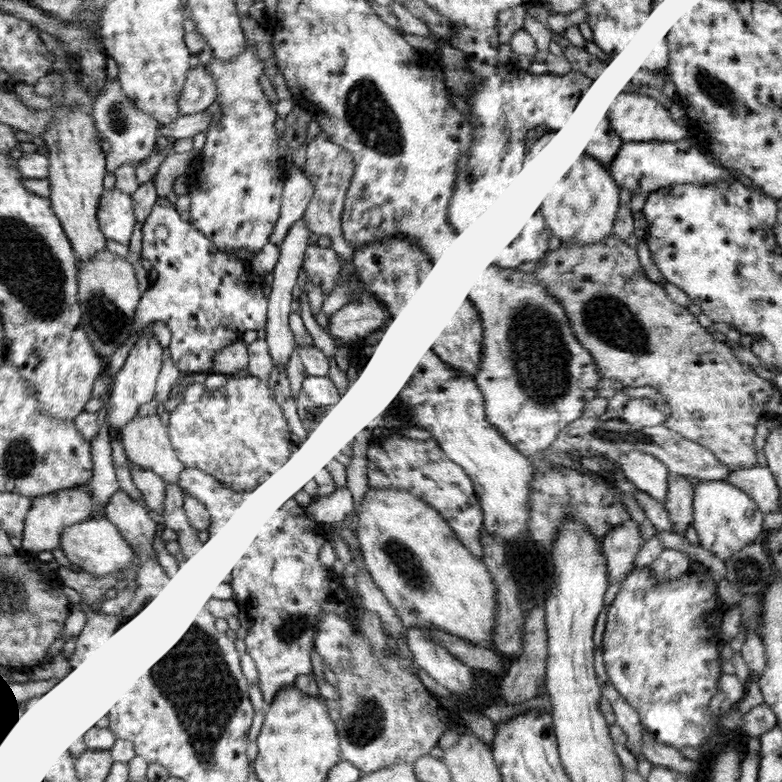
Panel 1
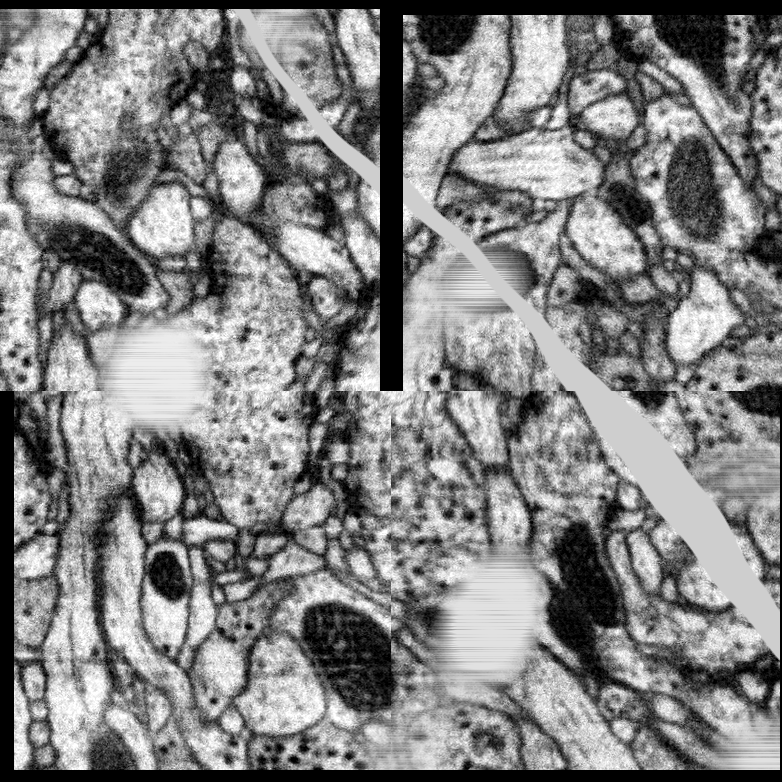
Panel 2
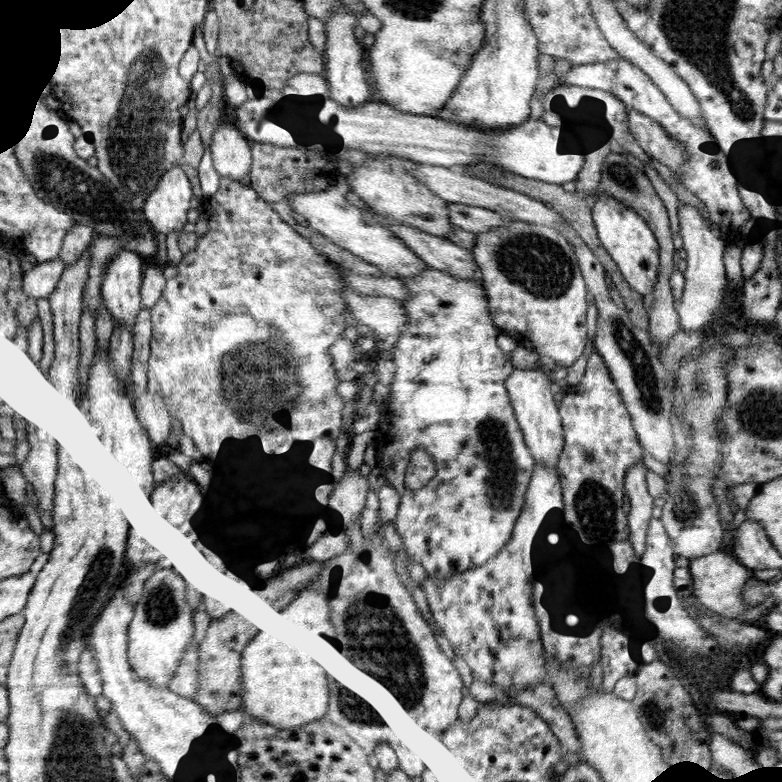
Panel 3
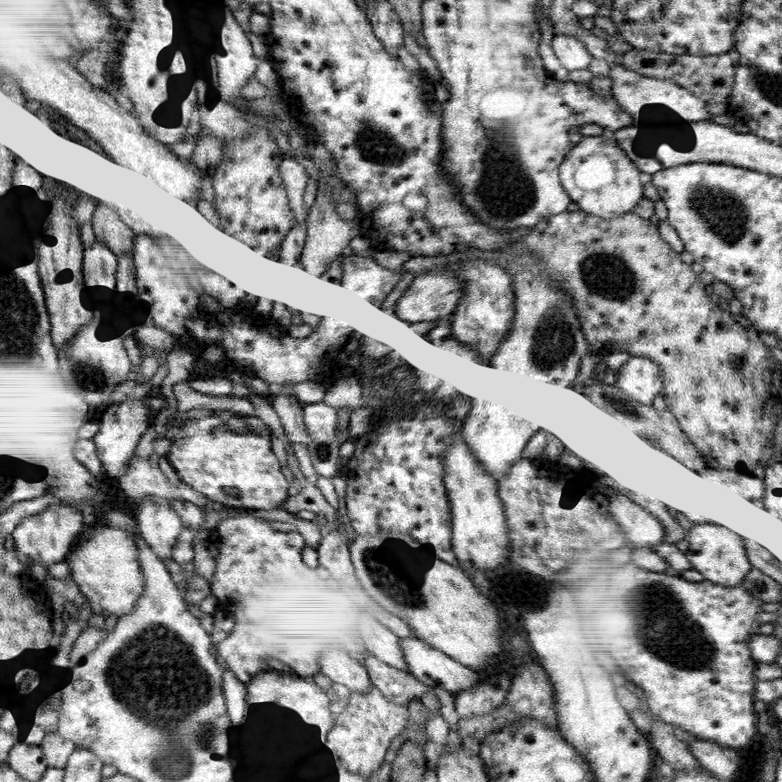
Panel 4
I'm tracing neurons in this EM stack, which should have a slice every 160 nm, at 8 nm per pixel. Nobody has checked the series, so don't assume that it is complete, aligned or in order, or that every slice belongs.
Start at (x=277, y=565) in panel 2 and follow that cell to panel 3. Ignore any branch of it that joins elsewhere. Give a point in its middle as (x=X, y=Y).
(x=235, y=349)

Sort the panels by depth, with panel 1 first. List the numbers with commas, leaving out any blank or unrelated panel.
1, 4, 2, 3

